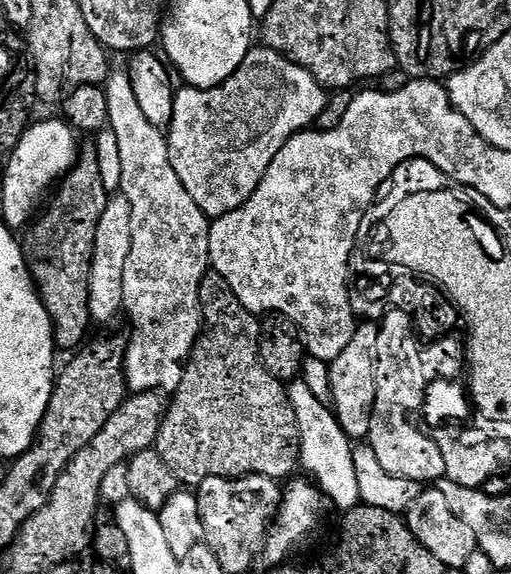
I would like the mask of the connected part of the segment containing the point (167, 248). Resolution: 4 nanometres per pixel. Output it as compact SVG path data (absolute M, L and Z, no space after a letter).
M116 71L105 84L106 98L108 99L108 127L111 133L117 137L117 146L120 152L120 171L122 172L122 188L121 196L128 199L132 209L132 247L128 254L128 261L124 266L124 299L122 308L125 316L130 316L130 333L128 332L128 344L126 346L125 359L125 377L127 386L134 393L157 393L161 391L163 394L173 394L174 390L180 387L182 376L186 374L186 362L190 360L190 355L194 351L194 344L204 328L202 319L202 296L200 295L200 287L202 280L206 278L208 270L211 268L210 263L210 225L204 211L200 211L200 207L196 207L196 203L192 199L192 195L188 195L188 191L184 187L184 183L180 183L180 175L176 175L176 171L170 162L170 147L167 136L163 130L155 127L151 123L150 118L144 115L143 108L136 100L133 85L124 85L122 83L122 71Z

